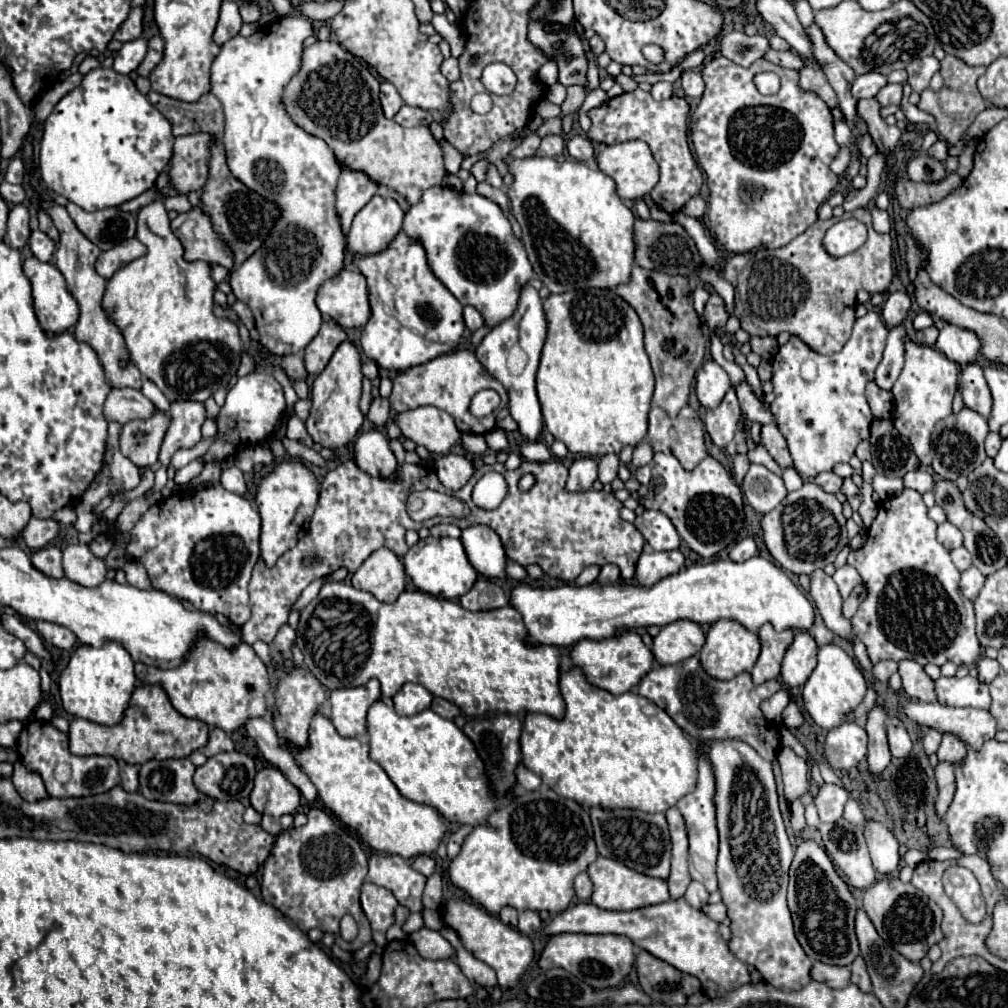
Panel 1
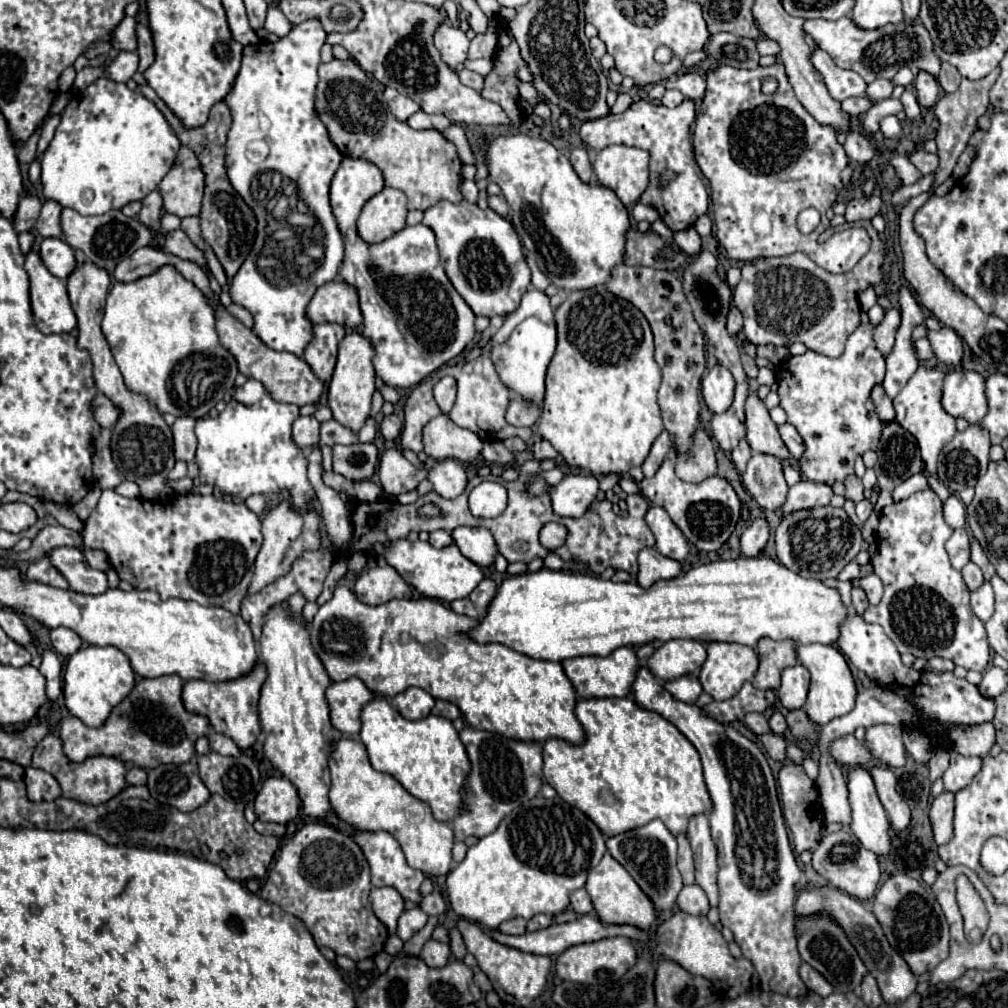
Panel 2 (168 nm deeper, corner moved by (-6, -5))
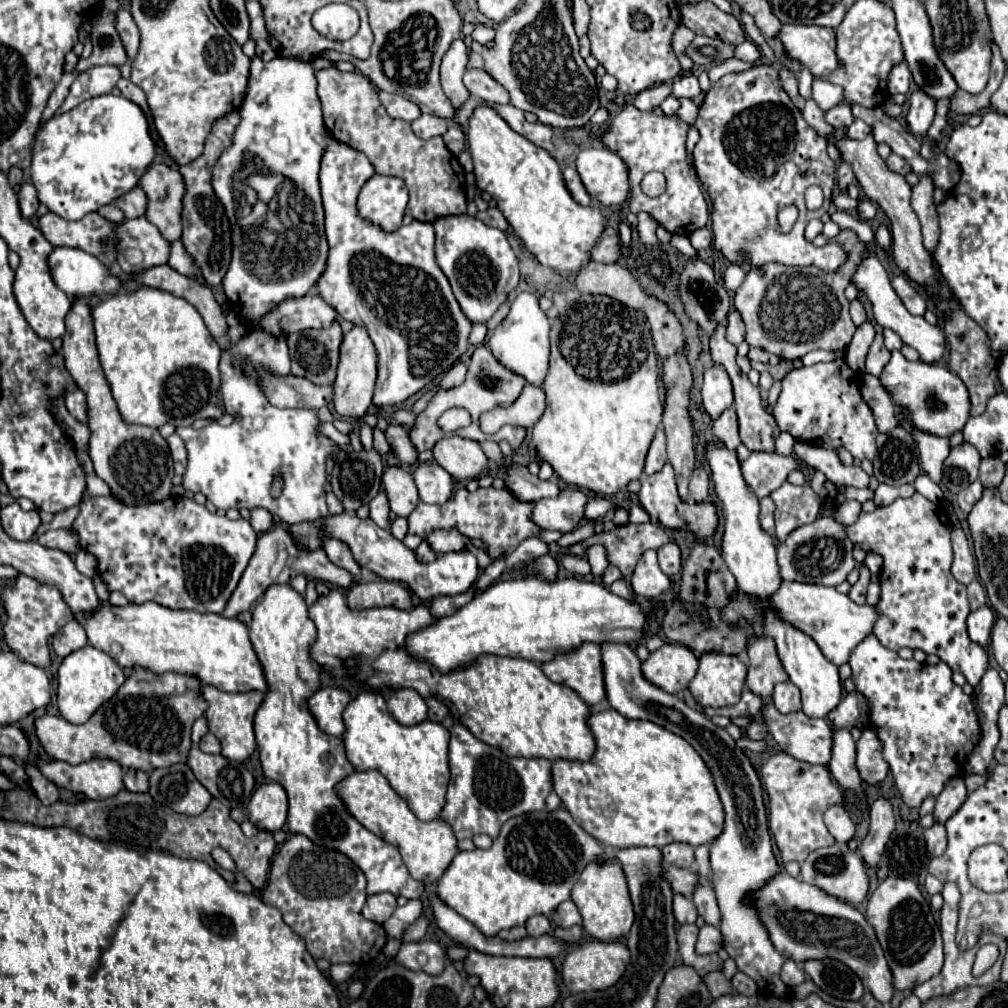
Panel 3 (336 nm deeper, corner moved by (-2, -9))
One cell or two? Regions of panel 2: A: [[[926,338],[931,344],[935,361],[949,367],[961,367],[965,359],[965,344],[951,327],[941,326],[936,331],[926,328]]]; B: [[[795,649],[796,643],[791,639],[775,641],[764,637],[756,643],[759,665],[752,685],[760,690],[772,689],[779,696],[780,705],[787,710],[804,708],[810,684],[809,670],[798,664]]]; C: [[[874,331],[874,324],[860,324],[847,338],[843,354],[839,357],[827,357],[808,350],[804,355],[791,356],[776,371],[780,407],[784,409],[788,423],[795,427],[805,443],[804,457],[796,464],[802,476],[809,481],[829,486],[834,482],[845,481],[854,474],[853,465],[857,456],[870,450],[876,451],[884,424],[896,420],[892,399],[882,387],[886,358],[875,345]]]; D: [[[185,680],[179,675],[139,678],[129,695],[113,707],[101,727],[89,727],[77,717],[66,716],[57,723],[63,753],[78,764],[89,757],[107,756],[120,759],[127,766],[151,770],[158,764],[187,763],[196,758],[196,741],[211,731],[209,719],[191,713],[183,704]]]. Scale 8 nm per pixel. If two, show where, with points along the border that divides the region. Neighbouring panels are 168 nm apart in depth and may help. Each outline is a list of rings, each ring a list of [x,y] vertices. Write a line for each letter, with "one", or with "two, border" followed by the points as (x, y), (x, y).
A: one
B: two, border (798, 664), (789, 666), (780, 675), (777, 692)
C: two, border (881, 384), (876, 385), (869, 394), (876, 415), (884, 423)
D: one

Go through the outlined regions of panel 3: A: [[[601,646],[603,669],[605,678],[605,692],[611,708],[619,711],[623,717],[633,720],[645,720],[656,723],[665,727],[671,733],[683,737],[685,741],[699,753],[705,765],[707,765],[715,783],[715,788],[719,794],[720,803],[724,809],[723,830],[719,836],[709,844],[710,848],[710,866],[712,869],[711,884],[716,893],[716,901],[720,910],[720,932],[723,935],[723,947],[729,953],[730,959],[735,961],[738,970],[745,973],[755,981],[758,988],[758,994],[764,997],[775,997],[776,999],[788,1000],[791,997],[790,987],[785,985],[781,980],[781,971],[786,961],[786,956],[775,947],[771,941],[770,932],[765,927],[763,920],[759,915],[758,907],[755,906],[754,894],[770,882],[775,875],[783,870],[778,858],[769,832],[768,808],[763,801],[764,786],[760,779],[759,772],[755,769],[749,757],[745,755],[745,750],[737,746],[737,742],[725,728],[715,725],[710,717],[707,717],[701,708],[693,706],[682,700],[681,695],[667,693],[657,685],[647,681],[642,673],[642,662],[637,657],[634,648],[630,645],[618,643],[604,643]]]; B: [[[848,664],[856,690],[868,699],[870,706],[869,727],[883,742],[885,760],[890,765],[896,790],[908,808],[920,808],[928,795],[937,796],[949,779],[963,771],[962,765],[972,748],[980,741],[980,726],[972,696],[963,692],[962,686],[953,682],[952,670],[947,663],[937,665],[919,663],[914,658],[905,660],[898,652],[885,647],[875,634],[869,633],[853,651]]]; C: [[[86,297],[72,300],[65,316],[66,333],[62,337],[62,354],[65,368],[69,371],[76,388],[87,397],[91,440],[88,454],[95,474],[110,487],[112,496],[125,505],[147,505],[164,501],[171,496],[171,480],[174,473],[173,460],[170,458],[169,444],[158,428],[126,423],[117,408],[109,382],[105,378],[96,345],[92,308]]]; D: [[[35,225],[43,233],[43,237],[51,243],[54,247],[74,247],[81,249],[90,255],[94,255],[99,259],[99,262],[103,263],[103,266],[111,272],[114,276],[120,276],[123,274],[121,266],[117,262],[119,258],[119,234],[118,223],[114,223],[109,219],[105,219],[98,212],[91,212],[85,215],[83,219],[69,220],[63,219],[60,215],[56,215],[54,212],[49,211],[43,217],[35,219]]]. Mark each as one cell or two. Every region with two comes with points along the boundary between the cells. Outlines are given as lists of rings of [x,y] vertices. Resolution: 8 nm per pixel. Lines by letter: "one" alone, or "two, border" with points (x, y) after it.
A: one
B: one
C: one
D: one

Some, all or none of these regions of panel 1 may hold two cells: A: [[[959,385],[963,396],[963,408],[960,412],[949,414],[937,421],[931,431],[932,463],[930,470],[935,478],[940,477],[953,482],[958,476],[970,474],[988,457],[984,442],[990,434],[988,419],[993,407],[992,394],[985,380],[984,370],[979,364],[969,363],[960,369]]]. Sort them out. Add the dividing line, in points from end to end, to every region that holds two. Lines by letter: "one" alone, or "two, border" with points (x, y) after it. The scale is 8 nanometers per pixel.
A: two, border (963, 405), (974, 409), (987, 419)

